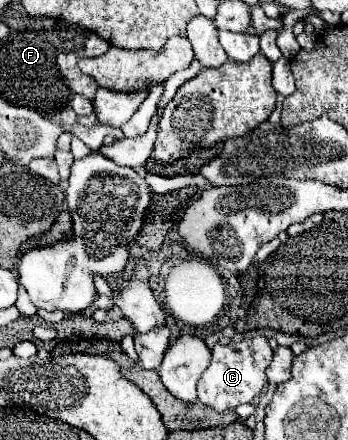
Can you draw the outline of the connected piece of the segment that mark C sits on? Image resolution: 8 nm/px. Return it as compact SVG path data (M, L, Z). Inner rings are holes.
M262 335L238 343L232 341L228 345L216 343L212 347L212 363L198 379L198 399L216 411L228 411L228 409L236 409L242 403L250 403L268 383L264 371L272 361L272 353L274 351L268 339Z

